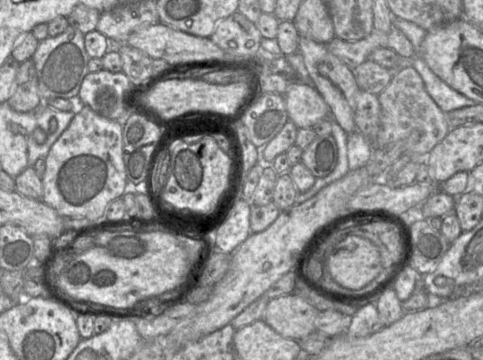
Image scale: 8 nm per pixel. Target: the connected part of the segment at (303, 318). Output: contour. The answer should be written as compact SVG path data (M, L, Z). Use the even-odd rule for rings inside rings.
M291 293L270 299L262 320L281 336L298 341L315 331L318 313L304 298Z

